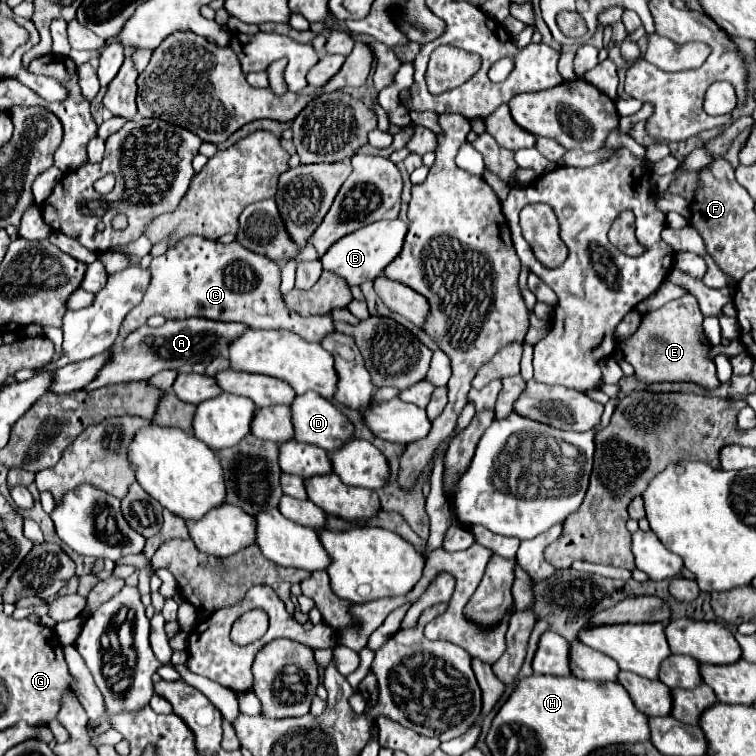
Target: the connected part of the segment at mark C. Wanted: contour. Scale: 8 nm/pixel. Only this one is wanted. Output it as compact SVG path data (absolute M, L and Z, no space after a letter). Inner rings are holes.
M201 236L181 238L175 248L167 250L159 258L153 258L149 272L149 288L143 300L125 316L117 342L123 342L131 332L141 328L153 314L161 314L167 320L201 316L223 322L245 322L249 328L285 328L309 342L321 342L327 334L335 332L331 316L303 318L289 310L279 294L279 264L259 254L251 254L237 242L221 244Z

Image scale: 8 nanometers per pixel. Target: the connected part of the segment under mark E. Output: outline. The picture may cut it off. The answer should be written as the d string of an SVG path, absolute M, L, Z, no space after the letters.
M693 296L671 300L659 310L645 314L637 332L623 340L621 350L635 368L635 378L639 382L695 382L705 390L719 388L717 368L713 358L709 358L711 344L703 334L703 314Z

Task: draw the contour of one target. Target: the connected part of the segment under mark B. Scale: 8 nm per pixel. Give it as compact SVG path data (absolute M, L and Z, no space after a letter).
M399 218L373 222L371 226L359 228L355 230L355 234L347 234L347 238L341 238L341 242L331 246L331 250L327 250L327 254L321 258L323 268L327 272L333 272L335 276L343 276L349 286L361 286L363 282L381 276L385 266L399 256L399 252L403 250L405 234L407 234L407 224L401 222Z

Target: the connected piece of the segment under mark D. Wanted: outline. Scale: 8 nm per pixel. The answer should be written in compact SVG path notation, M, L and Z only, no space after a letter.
M315 392L297 396L291 410L297 442L307 442L327 452L335 452L355 438L353 422L349 422L337 406Z

